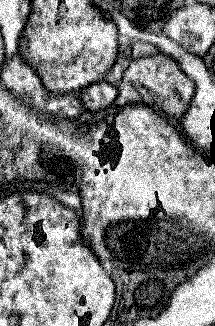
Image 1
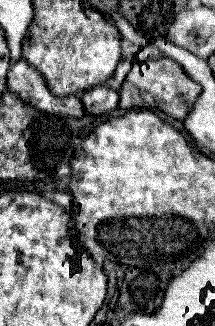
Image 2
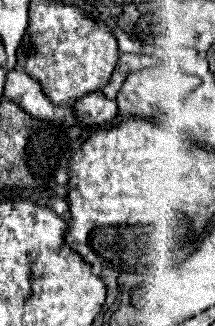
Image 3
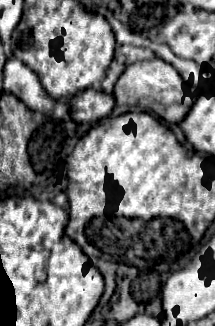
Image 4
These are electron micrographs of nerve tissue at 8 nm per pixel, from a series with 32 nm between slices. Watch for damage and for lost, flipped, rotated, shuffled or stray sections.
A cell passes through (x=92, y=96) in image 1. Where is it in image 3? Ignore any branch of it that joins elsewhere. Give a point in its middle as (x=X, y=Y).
(x=93, y=109)

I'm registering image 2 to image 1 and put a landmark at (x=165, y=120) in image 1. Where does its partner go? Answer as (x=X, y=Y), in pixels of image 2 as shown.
(x=169, y=123)

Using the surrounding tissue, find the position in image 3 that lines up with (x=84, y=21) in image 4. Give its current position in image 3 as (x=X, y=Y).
(x=85, y=28)

